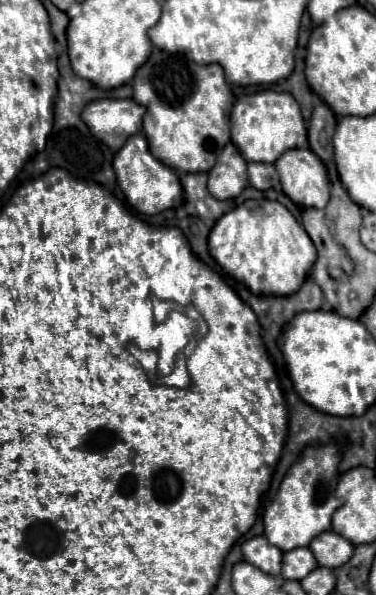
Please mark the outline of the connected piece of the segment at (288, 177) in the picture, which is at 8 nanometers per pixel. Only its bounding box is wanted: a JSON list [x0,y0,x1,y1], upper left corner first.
[274,150,328,208]

